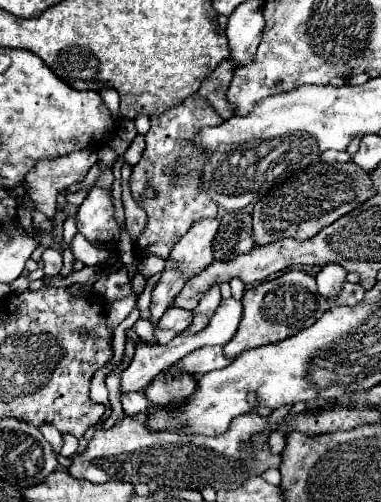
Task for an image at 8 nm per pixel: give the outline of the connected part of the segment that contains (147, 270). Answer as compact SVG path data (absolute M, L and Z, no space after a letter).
M148 255L138 263L138 273L148 281L150 277L154 277L156 273L164 271L164 259L158 255Z

